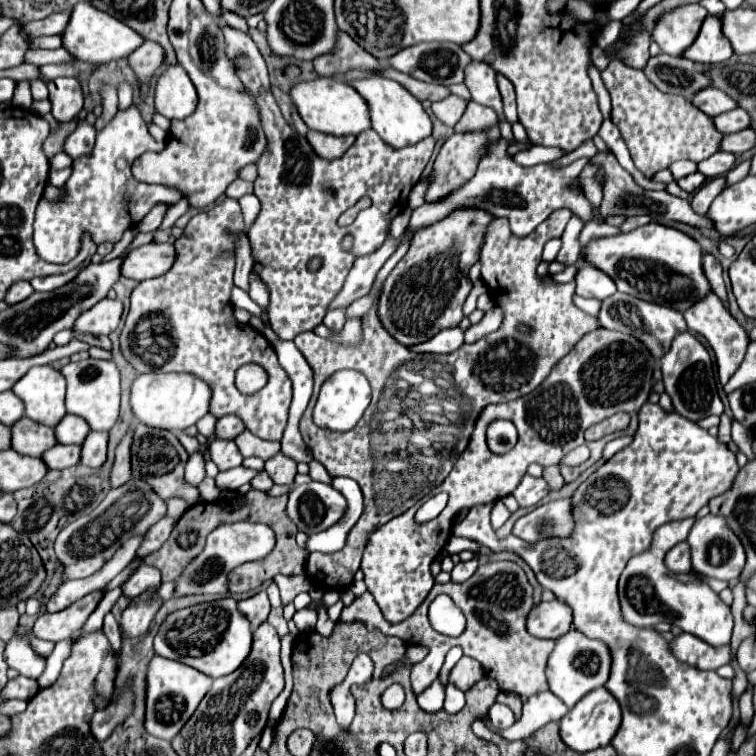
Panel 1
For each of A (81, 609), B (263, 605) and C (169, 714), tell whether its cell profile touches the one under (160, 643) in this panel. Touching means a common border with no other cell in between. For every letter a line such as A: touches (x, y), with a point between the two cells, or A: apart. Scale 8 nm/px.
A: apart
B: touches (244, 616)
C: touches (184, 664)

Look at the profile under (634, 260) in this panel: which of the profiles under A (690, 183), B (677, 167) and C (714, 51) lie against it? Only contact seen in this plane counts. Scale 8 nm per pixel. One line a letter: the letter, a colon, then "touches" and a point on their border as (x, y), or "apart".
A: apart
B: apart
C: apart

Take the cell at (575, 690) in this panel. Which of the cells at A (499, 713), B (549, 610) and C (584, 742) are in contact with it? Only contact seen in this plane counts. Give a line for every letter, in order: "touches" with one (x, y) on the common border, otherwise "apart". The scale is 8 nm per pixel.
A: apart
B: touches (564, 634)
C: touches (583, 696)

